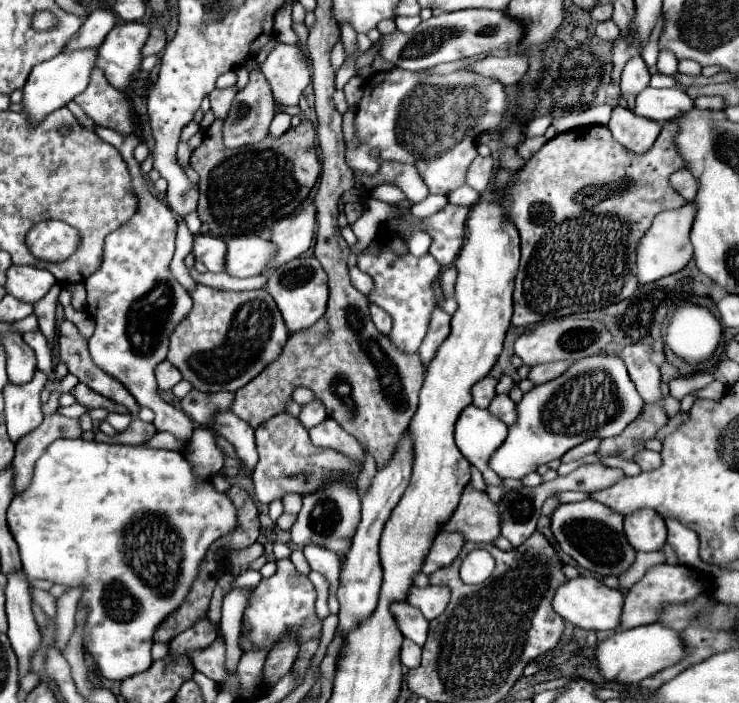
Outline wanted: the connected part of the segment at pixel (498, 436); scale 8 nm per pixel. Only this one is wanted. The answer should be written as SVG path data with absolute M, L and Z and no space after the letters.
M467 405L455 427L455 441L463 457L479 467L487 485L501 485L499 475L489 467L491 455L507 439L507 425L501 419L495 419L487 409Z

